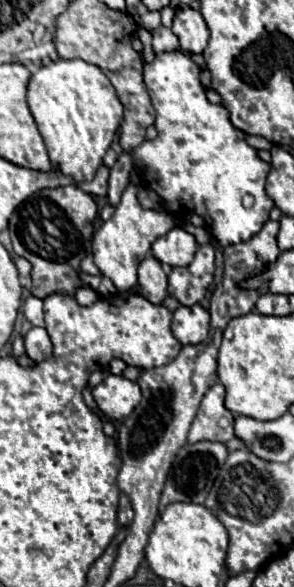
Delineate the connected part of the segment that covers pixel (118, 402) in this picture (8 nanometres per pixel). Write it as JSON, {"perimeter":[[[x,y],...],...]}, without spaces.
{"perimeter":[[[109,374],[99,386],[93,388],[93,398],[107,418],[123,420],[139,404],[141,390],[137,382]]]}

